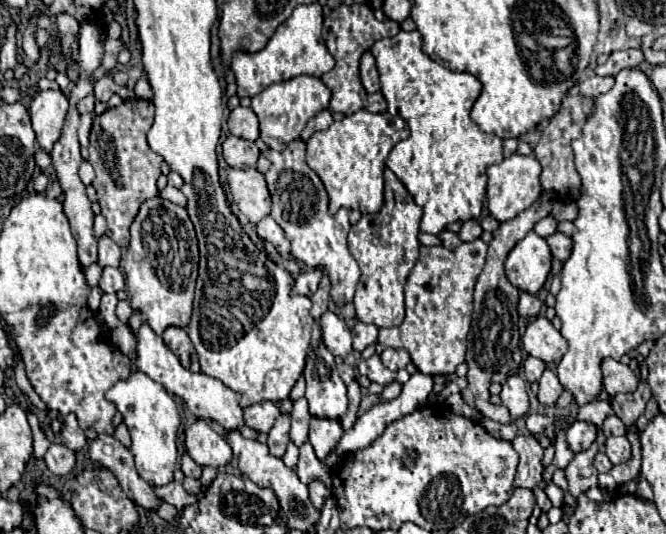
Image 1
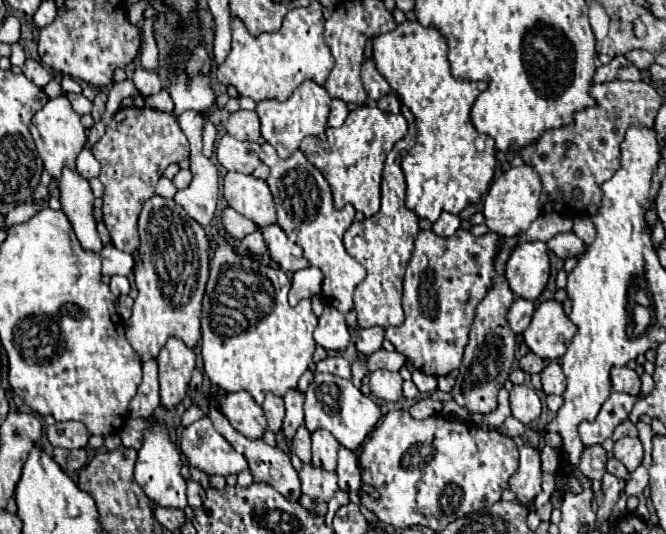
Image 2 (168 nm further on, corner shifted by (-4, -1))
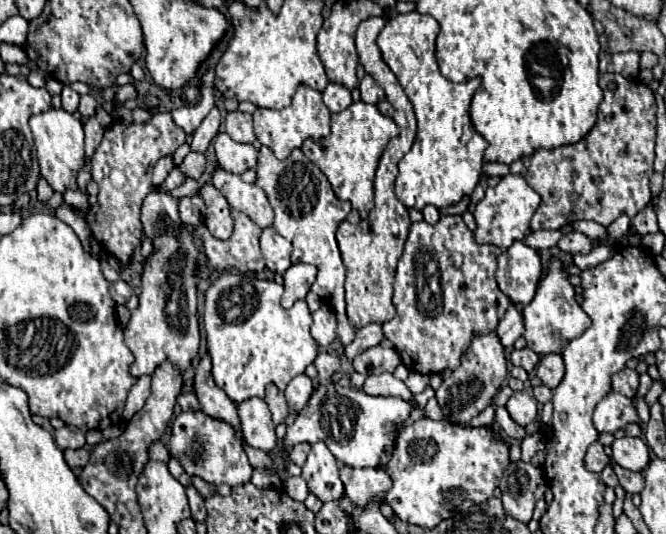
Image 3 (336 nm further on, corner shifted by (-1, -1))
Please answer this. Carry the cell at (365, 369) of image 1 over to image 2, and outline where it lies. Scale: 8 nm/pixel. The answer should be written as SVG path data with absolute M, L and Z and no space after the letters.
M377 369L371 375L371 393L383 401L397 401L401 397L401 375L387 371L387 369Z

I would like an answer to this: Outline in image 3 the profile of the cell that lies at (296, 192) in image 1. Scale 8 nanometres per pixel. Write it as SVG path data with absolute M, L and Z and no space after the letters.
M262 147L258 153L258 167L256 167L256 187L264 189L268 195L268 201L276 213L274 229L292 243L292 263L310 263L316 265L318 275L312 283L312 291L320 295L320 299L335 313L345 313L345 276L346 269L338 243L334 239L336 227L340 221L344 221L352 210L348 201L340 201L326 175L300 151L294 149L288 159L280 161L274 157L274 153L268 147Z

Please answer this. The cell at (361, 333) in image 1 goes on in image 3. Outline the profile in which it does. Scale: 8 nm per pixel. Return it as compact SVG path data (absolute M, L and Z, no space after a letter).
M368 323L366 327L362 327L362 329L356 331L356 339L344 349L344 355L348 357L348 361L352 361L358 353L366 351L368 347L380 345L382 339L384 339L382 325L378 325L378 323Z

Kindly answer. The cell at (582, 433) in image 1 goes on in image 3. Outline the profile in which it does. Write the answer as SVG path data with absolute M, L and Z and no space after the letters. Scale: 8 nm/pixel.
M608 393L594 411L594 427L600 433L614 433L628 423L640 423L632 399L620 393Z

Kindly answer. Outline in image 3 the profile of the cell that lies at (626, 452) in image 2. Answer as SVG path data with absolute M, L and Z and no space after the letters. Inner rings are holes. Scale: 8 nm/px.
M622 437L612 443L612 459L630 471L642 471L650 463L650 449L640 437ZM648 451L648 461L646 461Z

